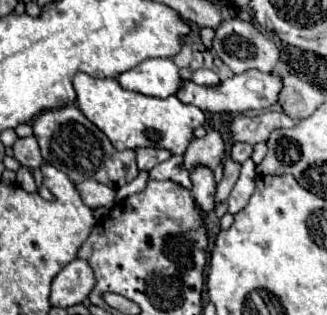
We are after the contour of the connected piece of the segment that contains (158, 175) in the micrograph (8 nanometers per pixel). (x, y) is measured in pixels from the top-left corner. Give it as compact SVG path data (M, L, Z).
M173 155L169 161L155 165L149 171L151 179L169 179L175 181L187 189L191 189L191 179L189 179L189 171L183 167L183 157L181 155Z

